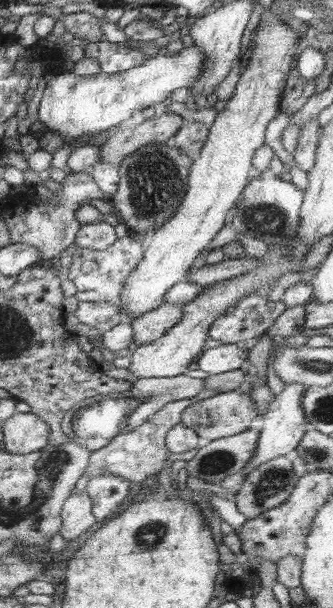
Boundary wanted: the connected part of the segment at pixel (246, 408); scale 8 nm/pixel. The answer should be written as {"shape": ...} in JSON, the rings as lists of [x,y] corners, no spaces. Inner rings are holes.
{"shape":[[[230,390],[193,403],[183,411],[182,422],[197,431],[204,438],[204,442],[213,442],[217,439],[232,437],[250,430],[250,425],[254,423],[254,419],[258,415],[260,415],[258,404],[256,404],[256,400],[252,398],[250,392]]]}

